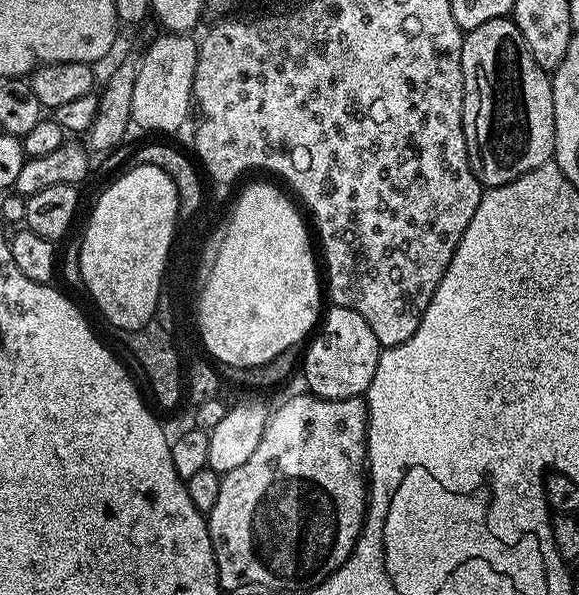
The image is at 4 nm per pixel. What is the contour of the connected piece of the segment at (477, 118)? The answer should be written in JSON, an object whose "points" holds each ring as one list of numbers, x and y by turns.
{"points":[[511,18,486,21,486,25,478,25,467,32,460,64,464,78,464,136,468,164,481,188,501,187,549,162,556,149,552,81,549,72,534,61,522,33]]}

